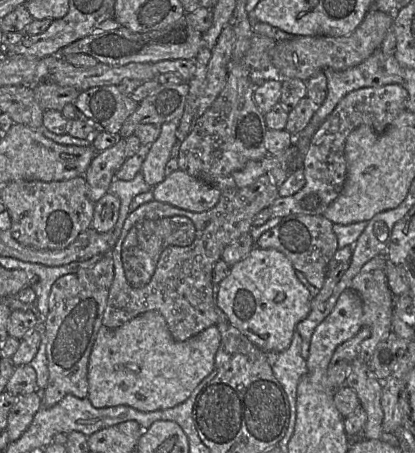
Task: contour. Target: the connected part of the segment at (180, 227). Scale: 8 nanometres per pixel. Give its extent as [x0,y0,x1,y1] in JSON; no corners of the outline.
[103,174,279,341]

